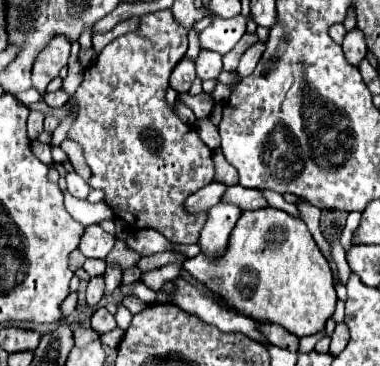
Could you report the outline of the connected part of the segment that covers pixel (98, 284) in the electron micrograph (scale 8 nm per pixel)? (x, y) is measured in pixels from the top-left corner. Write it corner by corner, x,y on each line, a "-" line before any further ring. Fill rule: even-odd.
103,275
91,277
89,287
87,287
87,305
89,305
89,307
97,307
97,303
99,303
101,297
103,297
103,291
105,291

